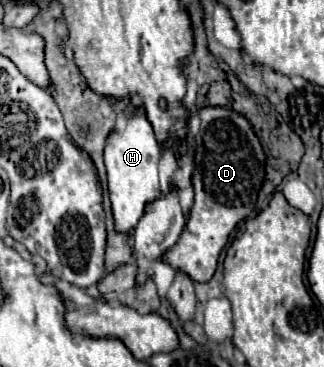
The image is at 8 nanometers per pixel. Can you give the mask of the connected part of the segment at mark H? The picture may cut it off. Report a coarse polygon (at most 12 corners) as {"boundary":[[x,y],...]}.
{"boundary":[[144,108],[104,146],[118,232],[160,196],[160,146]]}

